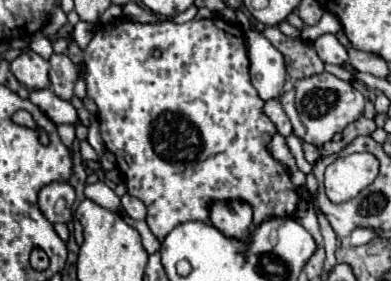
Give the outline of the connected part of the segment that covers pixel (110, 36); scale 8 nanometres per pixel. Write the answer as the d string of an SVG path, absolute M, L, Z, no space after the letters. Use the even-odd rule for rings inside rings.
M220 16L190 20L186 24L176 24L174 20L162 20L158 24L116 20L98 28L86 50L80 50L70 36L66 56L78 66L86 66L82 74L86 80L86 96L98 106L102 140L116 156L128 194L144 202L148 210L146 222L160 242L182 222L200 220L210 224L208 206L214 200L248 202L254 208L254 226L272 216L292 216L298 206L298 192L288 170L280 162L274 162L266 148L276 128L260 110L264 102L250 82L250 60L244 44L244 32ZM154 48L162 50L160 58L152 58ZM186 162L196 164L182 170Z

